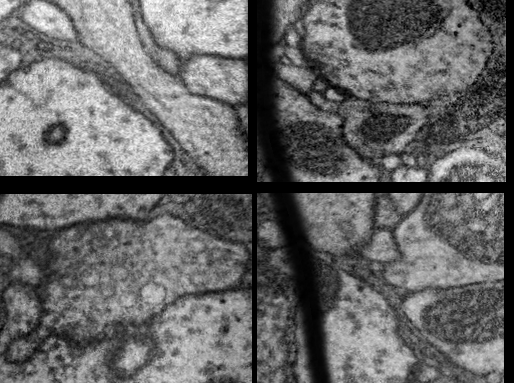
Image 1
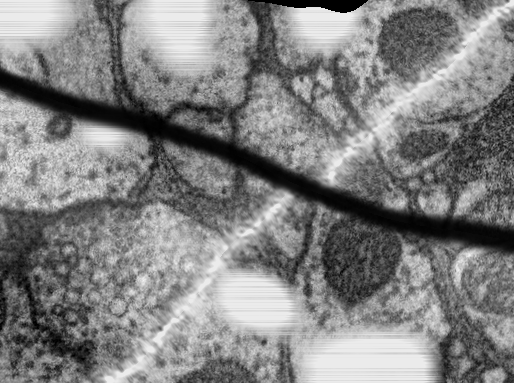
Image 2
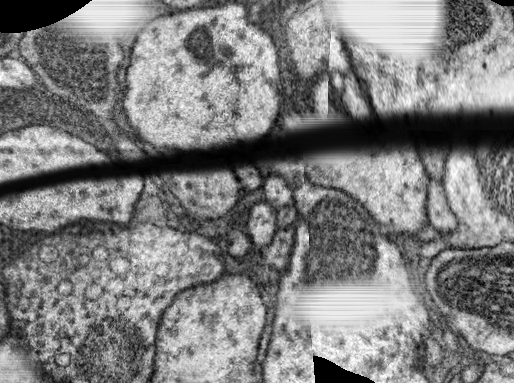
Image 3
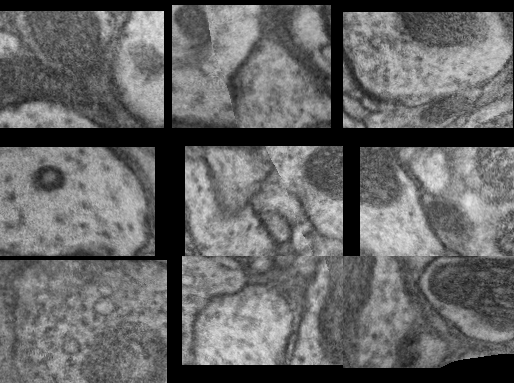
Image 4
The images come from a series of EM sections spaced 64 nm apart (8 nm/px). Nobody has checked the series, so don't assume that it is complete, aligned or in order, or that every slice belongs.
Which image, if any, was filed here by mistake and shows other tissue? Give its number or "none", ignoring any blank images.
none

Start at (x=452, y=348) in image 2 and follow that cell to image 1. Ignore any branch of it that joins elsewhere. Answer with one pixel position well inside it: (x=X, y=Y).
(x=427, y=374)

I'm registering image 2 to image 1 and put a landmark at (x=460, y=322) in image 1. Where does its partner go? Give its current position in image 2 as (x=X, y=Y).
(x=498, y=286)

